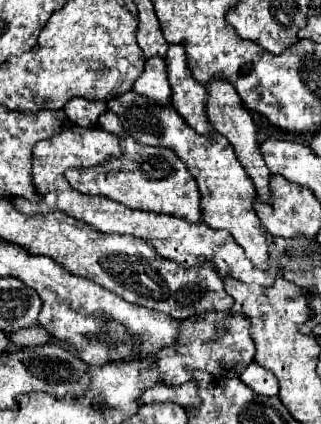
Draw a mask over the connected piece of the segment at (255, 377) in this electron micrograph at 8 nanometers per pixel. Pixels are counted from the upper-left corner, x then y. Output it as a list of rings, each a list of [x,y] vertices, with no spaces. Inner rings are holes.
[[[251,364],[249,368],[245,368],[245,372],[239,376],[253,392],[257,392],[257,394],[261,394],[261,396],[277,396],[279,394],[279,382],[277,382],[277,378],[269,372],[269,370],[265,370],[265,368],[261,368],[259,364]]]

